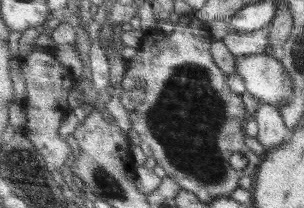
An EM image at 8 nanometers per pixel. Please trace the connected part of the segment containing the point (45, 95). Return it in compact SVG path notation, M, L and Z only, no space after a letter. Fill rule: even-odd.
M48 47L31 49L30 55L21 60L21 69L26 82L26 94L28 94L22 102L27 114L27 123L21 133L31 140L45 160L52 178L61 186L64 179L60 168L70 165L72 151L64 141L64 136L60 136L60 128L64 128L64 120L68 120L68 114L73 112L73 109L68 106L68 92L76 88L78 77L72 74L72 68L68 68L68 64L64 64L64 60L60 60L56 52L48 52Z

